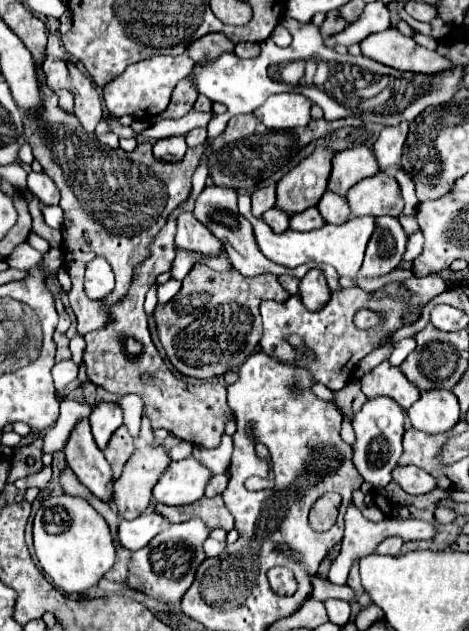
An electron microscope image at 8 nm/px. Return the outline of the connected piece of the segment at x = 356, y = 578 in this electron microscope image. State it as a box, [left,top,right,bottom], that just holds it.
[347,559,364,596]

